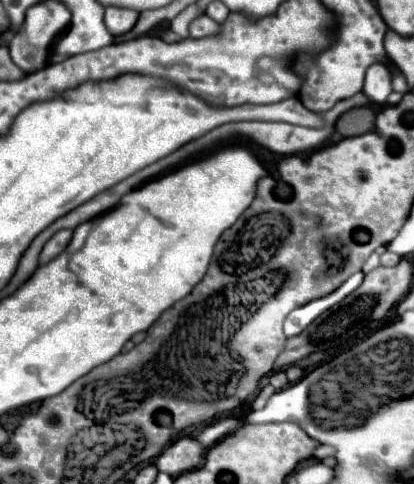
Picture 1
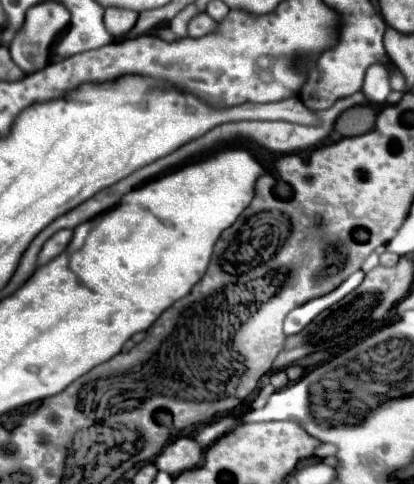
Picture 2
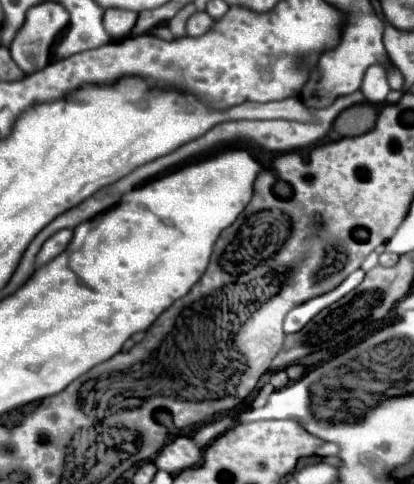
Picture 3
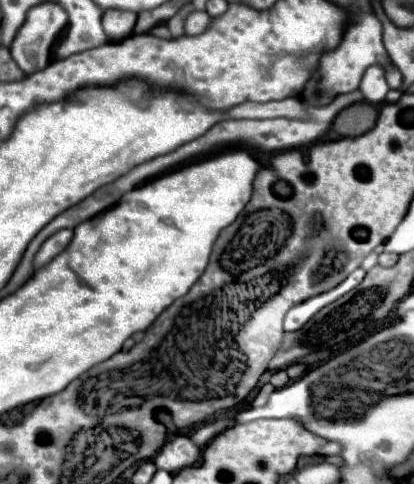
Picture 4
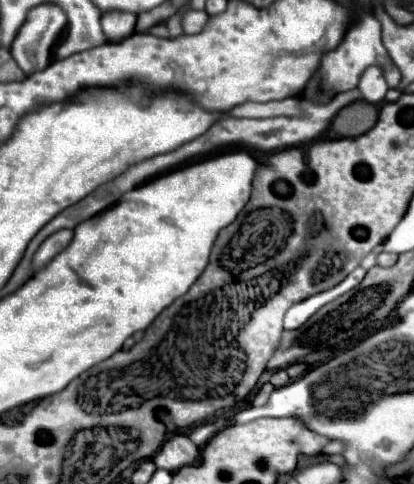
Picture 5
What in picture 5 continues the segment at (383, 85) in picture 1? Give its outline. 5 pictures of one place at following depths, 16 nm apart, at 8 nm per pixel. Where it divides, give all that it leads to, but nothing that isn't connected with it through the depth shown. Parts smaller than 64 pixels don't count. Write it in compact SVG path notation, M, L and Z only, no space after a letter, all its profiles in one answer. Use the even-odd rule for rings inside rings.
M378 66L366 68L364 74L362 74L362 78L360 78L358 90L362 92L364 100L368 100L368 102L372 102L372 104L384 102L384 96L386 96L386 92L388 92L388 84L386 84L386 80L384 80L382 68L378 68Z

